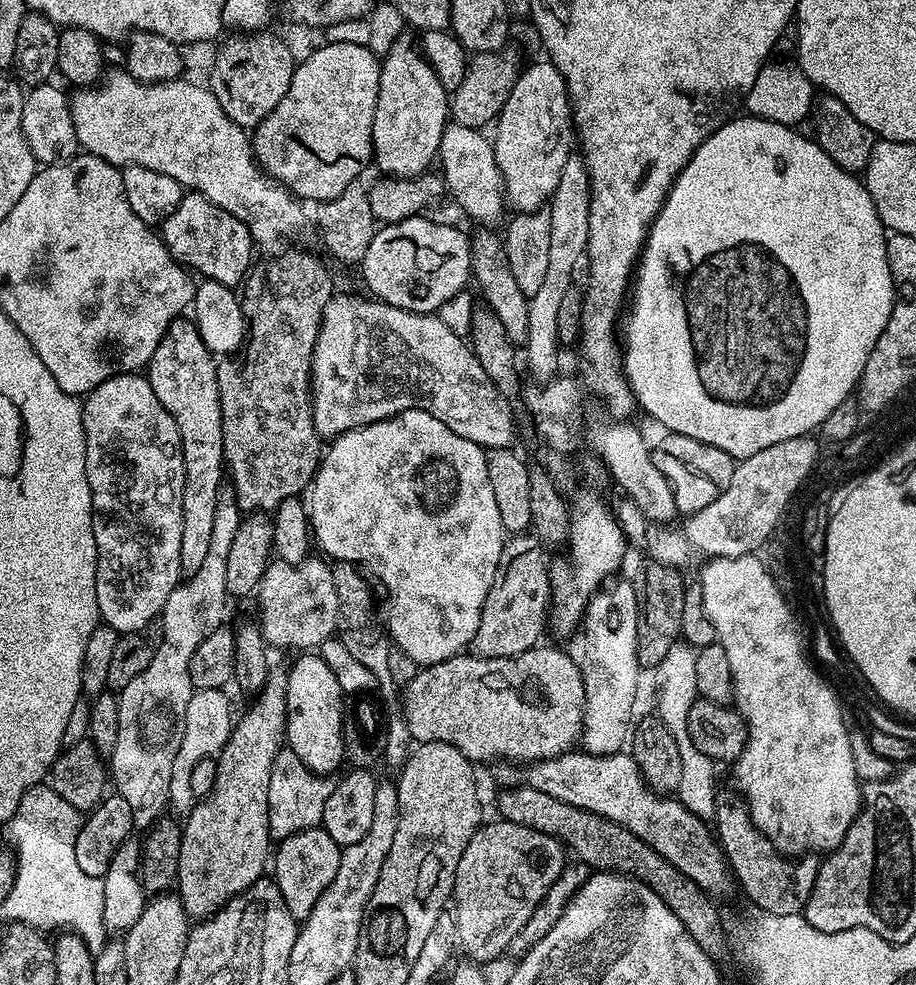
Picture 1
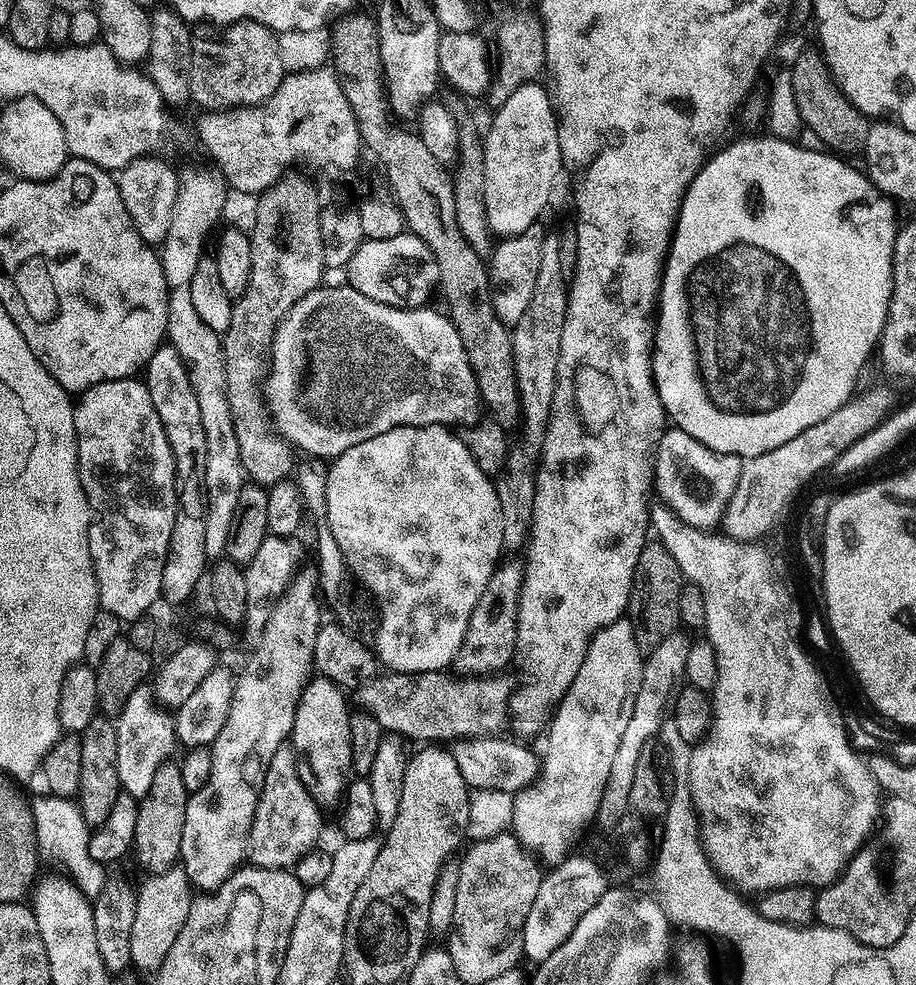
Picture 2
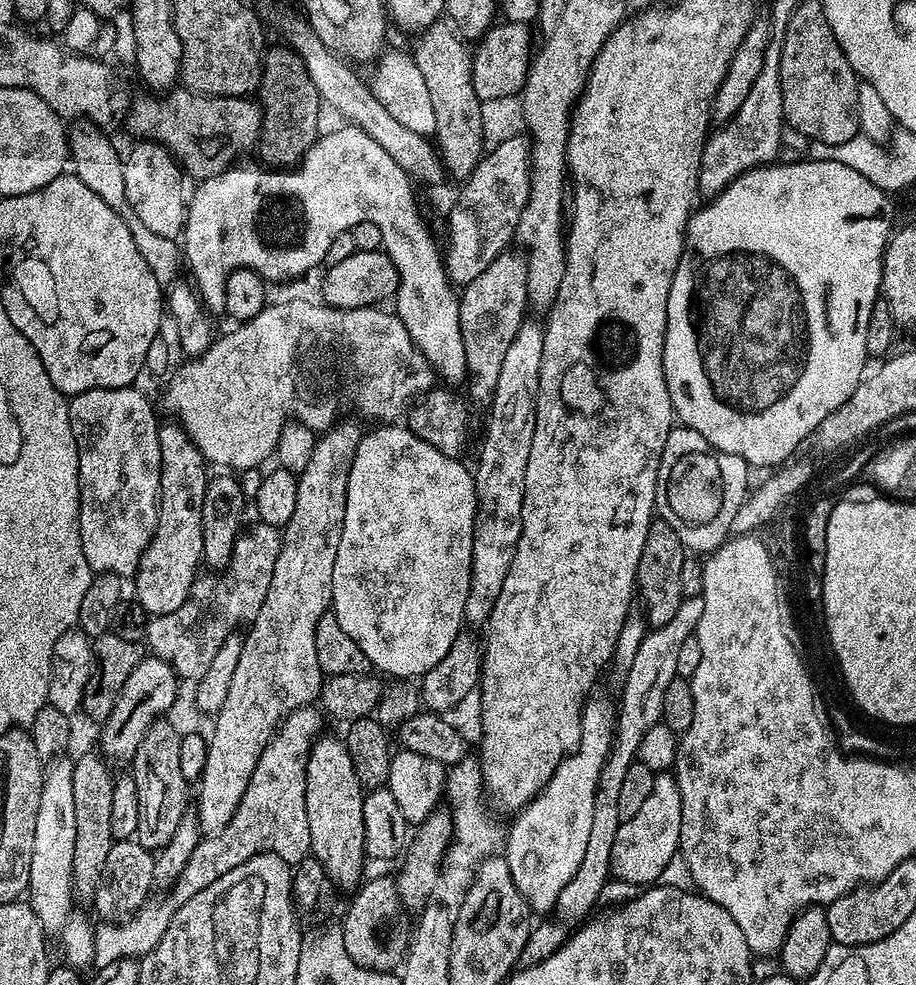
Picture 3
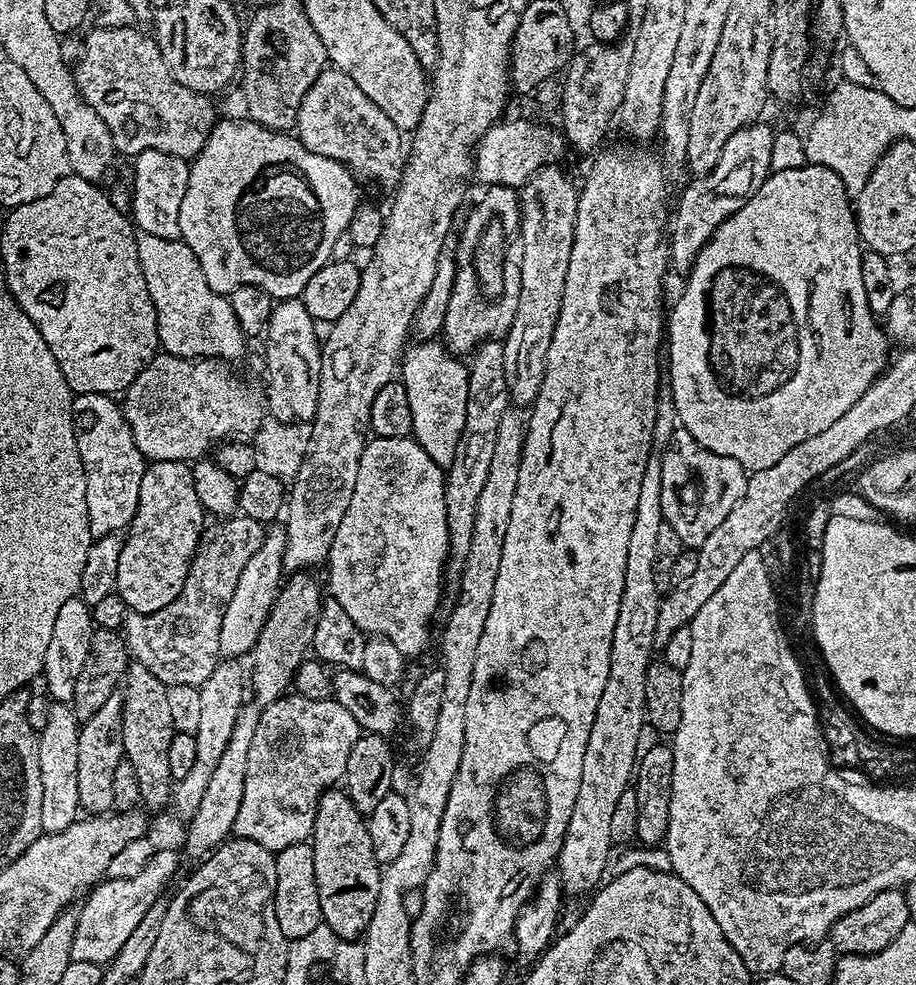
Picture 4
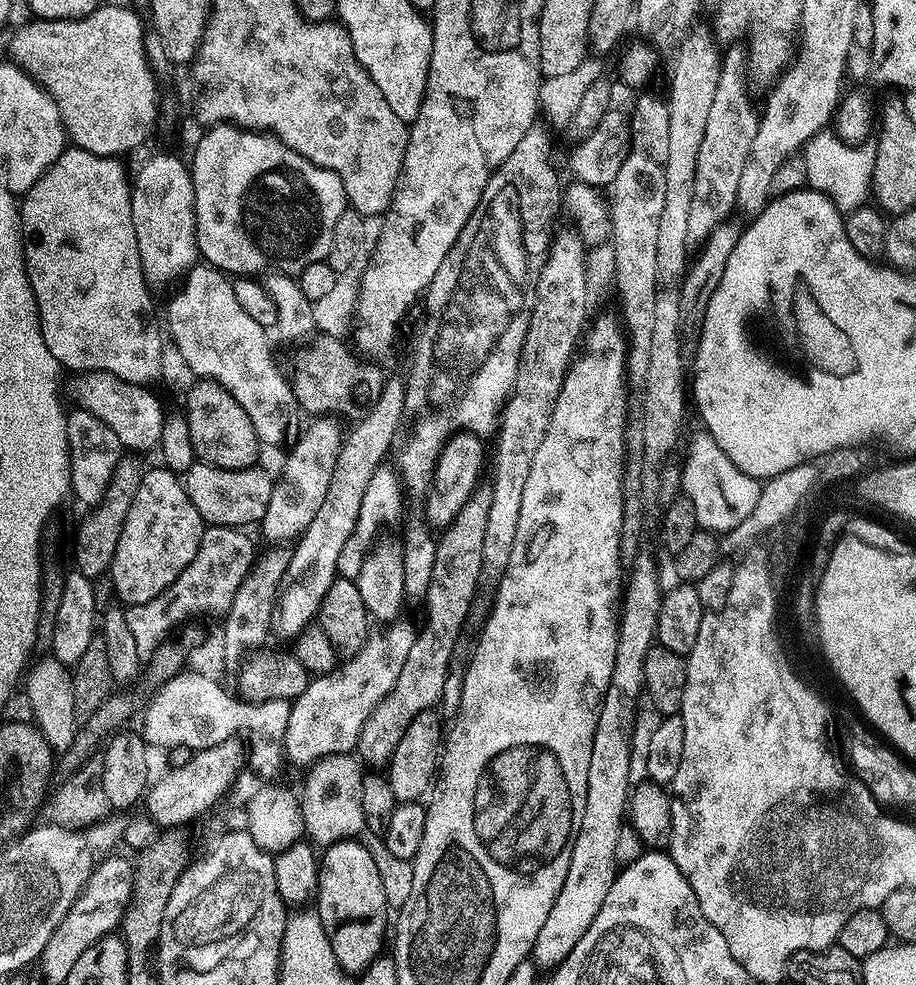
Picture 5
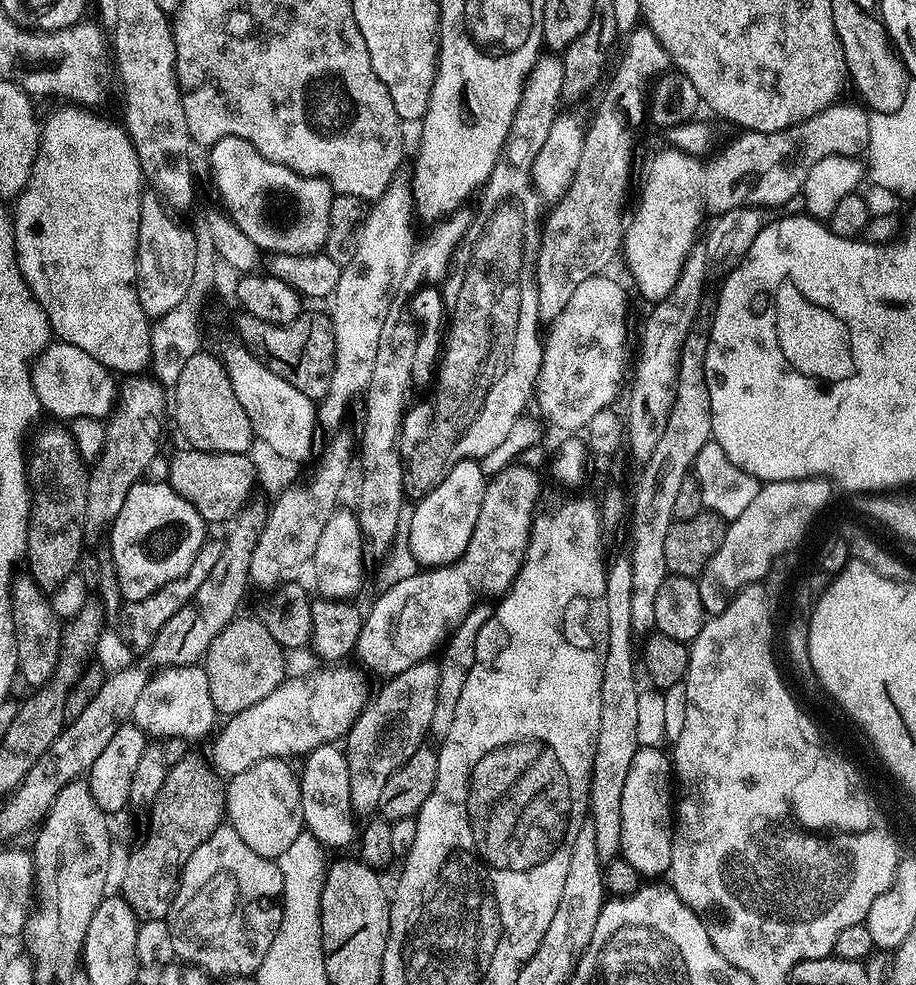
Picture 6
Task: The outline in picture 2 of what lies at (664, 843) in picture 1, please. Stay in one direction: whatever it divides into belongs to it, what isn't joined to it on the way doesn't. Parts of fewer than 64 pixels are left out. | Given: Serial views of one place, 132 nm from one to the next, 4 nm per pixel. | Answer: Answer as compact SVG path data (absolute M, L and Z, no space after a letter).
M504 734L466 736L451 741L450 751L458 770L469 789L506 791L511 794L522 791L540 775L541 757L536 756L519 739L507 740Z

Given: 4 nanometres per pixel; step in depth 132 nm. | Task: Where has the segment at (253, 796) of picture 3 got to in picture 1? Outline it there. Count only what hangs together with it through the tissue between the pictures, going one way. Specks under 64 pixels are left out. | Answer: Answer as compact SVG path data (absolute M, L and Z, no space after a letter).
M287 746L281 748L274 758L274 766L270 766L269 837L279 842L307 828L317 827L322 818L322 810L326 806L326 798L330 798L333 787L331 779L319 776L317 772L312 772L306 766L302 766L302 758L298 758L298 754L294 754L292 748Z

